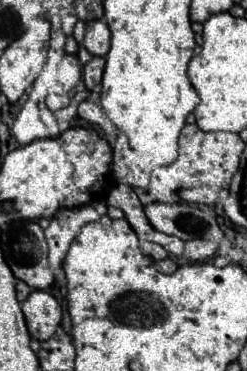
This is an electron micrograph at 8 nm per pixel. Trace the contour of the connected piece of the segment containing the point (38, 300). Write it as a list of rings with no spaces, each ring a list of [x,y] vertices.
[[[33,290],[21,304],[21,308],[31,336],[39,342],[51,338],[63,318],[61,304],[45,290]]]

